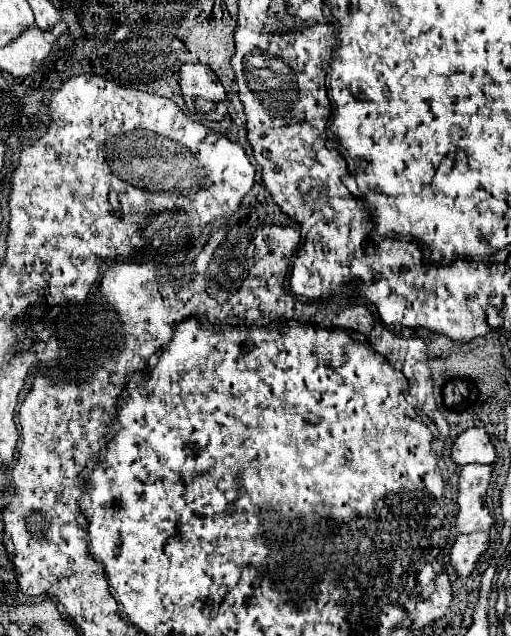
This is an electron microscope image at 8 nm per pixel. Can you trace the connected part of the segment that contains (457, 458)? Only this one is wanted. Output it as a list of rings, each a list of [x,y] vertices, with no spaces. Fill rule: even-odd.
[[[473,427],[463,431],[451,447],[451,459],[457,465],[467,465],[467,463],[483,463],[491,465],[495,461],[495,449],[489,441],[489,435],[481,427]]]

